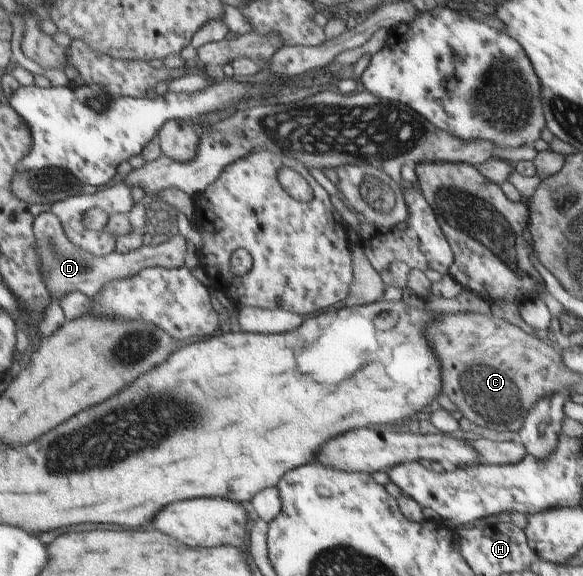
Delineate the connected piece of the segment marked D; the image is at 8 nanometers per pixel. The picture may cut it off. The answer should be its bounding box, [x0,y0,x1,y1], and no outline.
[35,212,187,338]

